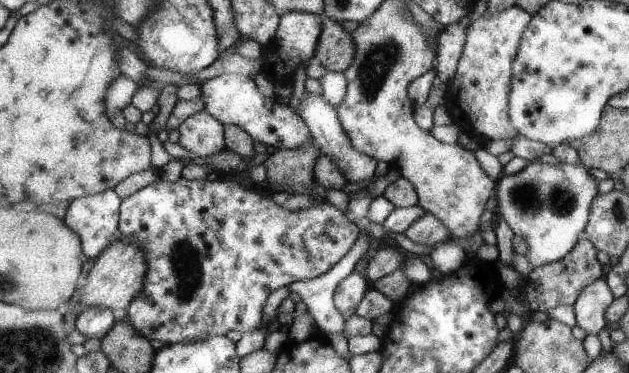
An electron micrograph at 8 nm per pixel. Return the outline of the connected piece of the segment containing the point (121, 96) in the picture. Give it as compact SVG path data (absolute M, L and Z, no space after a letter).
M118 74L112 81L109 81L105 91L105 111L114 127L123 129L125 123L122 118L122 109L131 103L131 97L136 91L137 85L124 74Z

